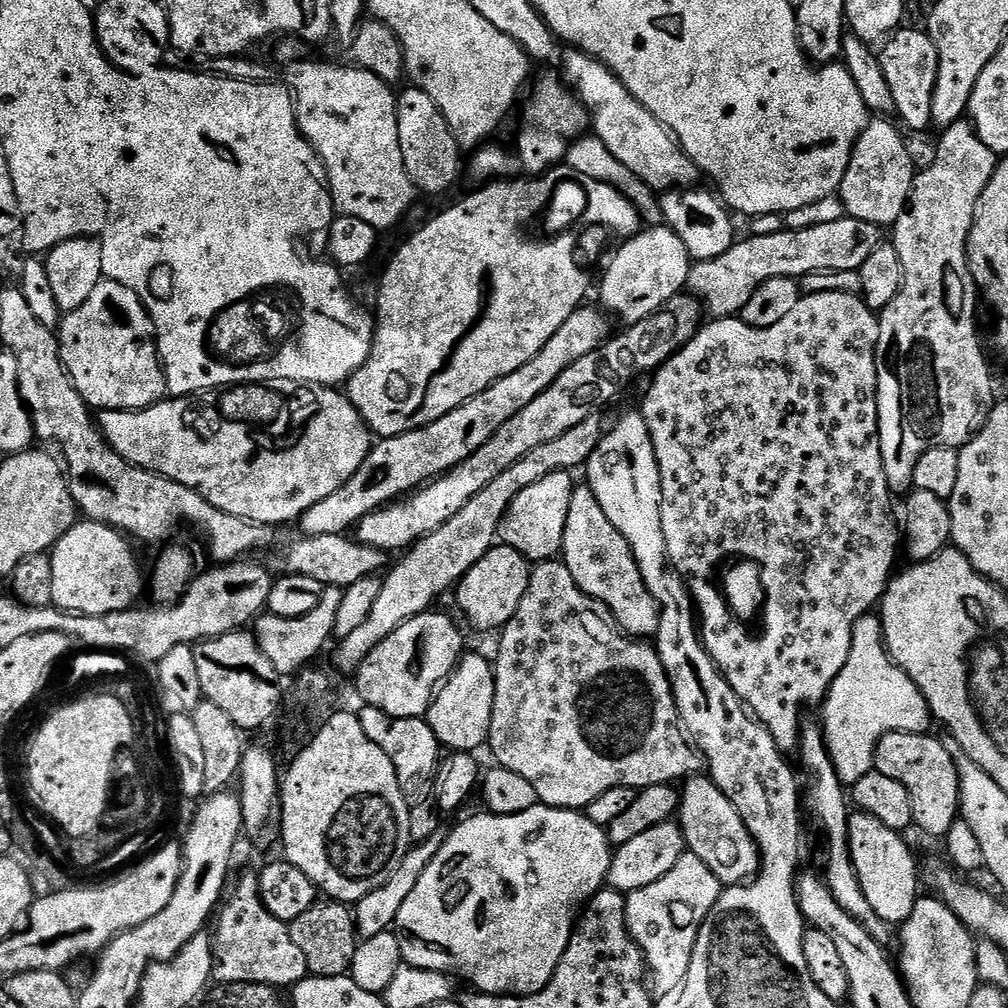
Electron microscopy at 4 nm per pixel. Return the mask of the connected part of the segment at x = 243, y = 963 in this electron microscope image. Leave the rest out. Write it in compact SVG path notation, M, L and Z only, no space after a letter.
M255 875L244 876L236 885L234 884L231 885L227 895L223 897L222 903L214 916L216 929L211 929L210 932L212 938L212 980L216 984L225 984L226 982L260 982L269 984L271 988L277 990L291 989L292 985L299 980L305 980L310 973L302 950L298 950L297 944L290 938L288 924L283 920L274 918L266 910L263 902L260 900L260 883Z

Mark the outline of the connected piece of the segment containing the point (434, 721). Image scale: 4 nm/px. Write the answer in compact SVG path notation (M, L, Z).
M461 655L456 669L437 687L426 713L428 725L434 730L438 742L452 752L475 753L476 748L485 747L494 706L496 677L489 657L487 660L484 656L468 655Z

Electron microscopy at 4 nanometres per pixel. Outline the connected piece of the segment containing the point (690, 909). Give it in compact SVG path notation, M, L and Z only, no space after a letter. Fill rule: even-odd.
M686 854L678 858L674 870L658 878L658 882L650 882L650 886L642 890L627 893L628 933L632 935L632 941L644 951L644 963L653 997L671 997L679 993L680 985L690 970L690 958L698 930L710 914L714 902L718 902L721 891L720 880L714 878L702 858Z

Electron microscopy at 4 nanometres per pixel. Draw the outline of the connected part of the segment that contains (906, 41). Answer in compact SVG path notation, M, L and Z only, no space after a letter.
M901 26L883 41L878 55L882 74L886 78L886 86L890 86L890 94L894 94L895 115L904 119L905 129L913 128L920 132L932 124L932 98L934 82L938 76L938 50L928 36L927 31L911 32L907 26Z

